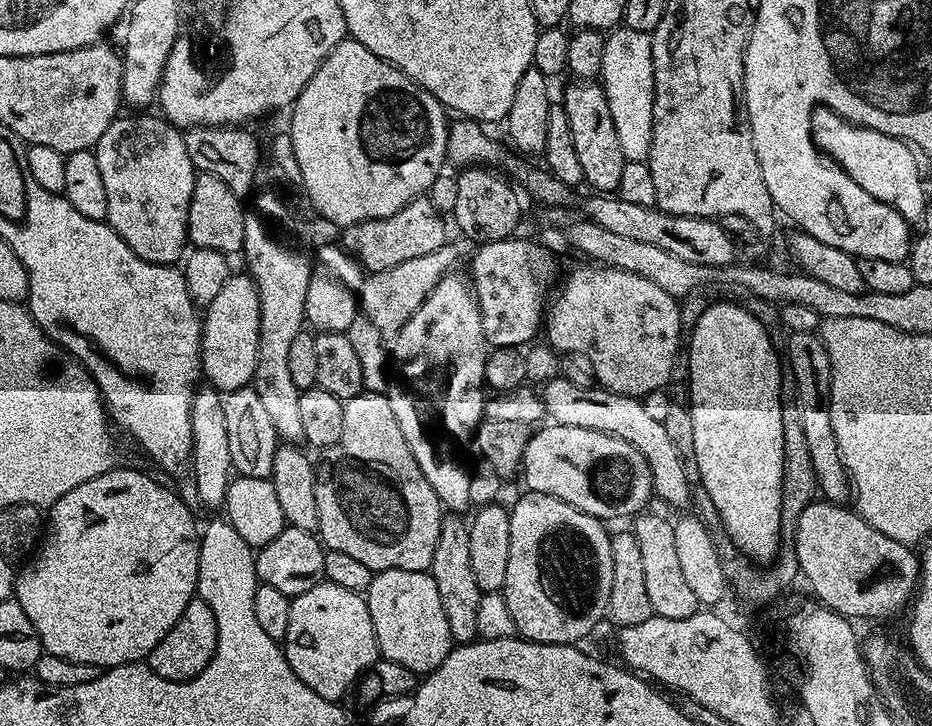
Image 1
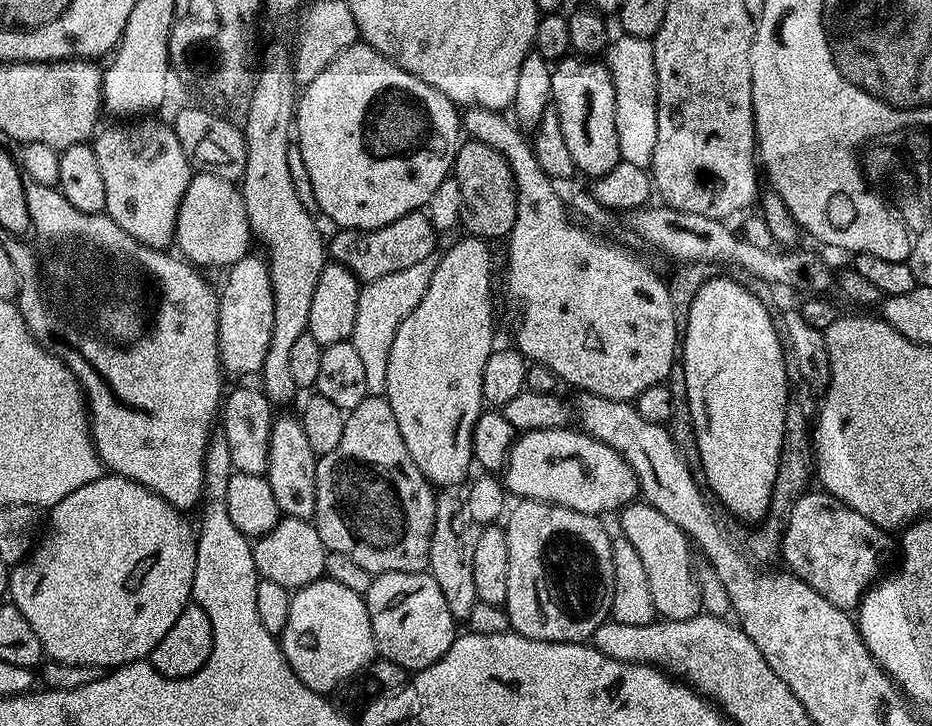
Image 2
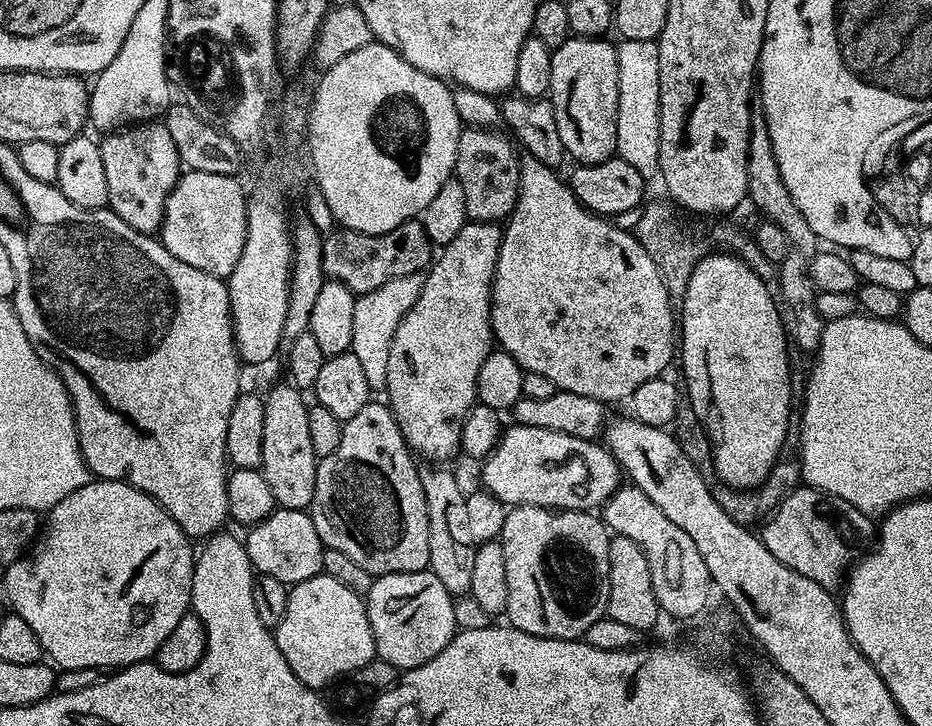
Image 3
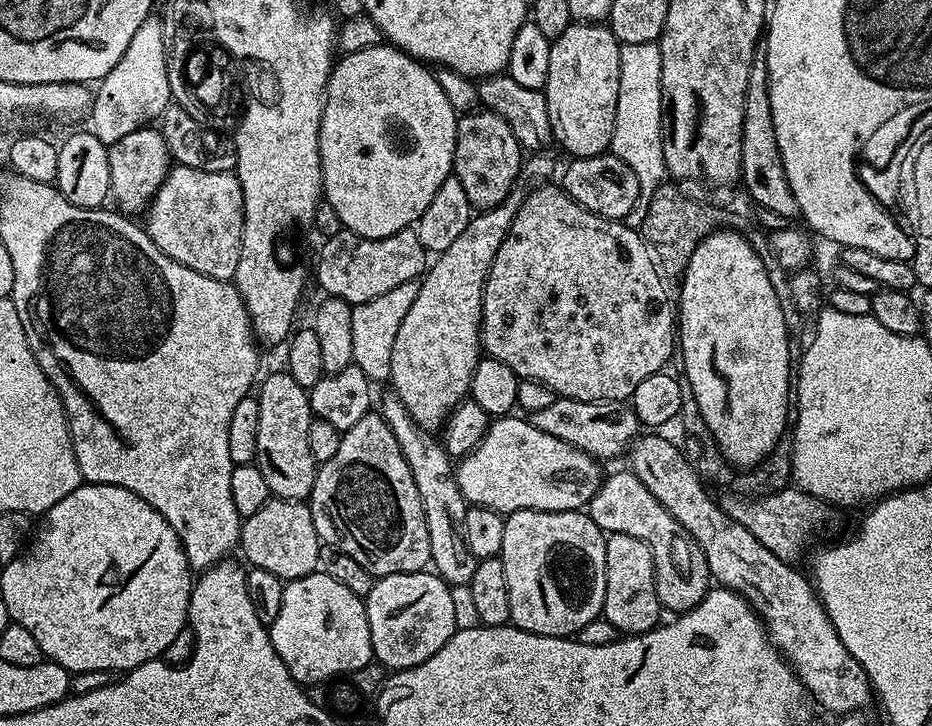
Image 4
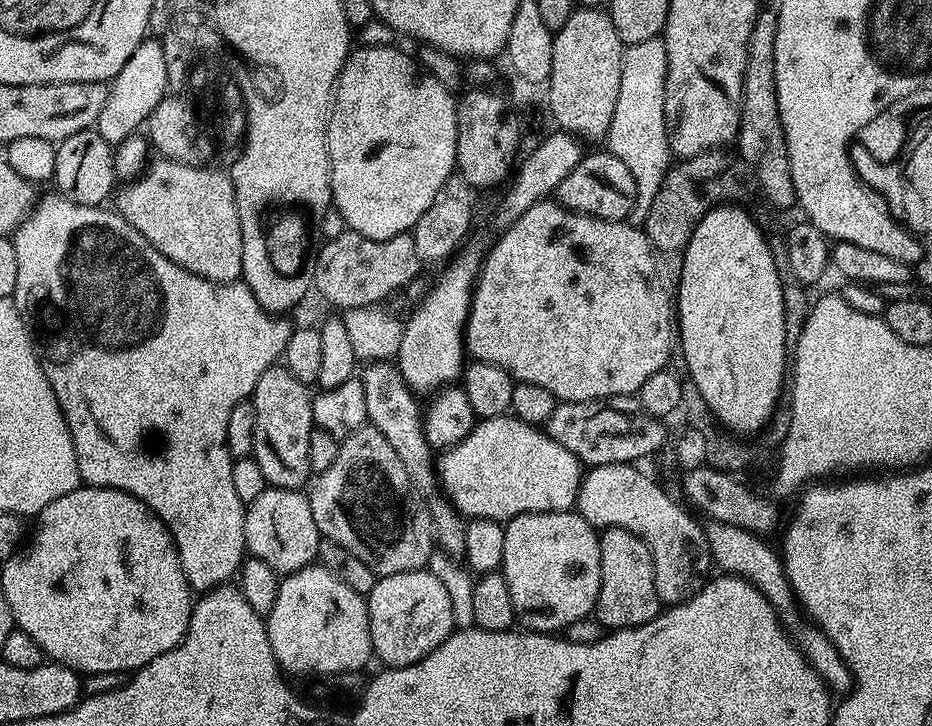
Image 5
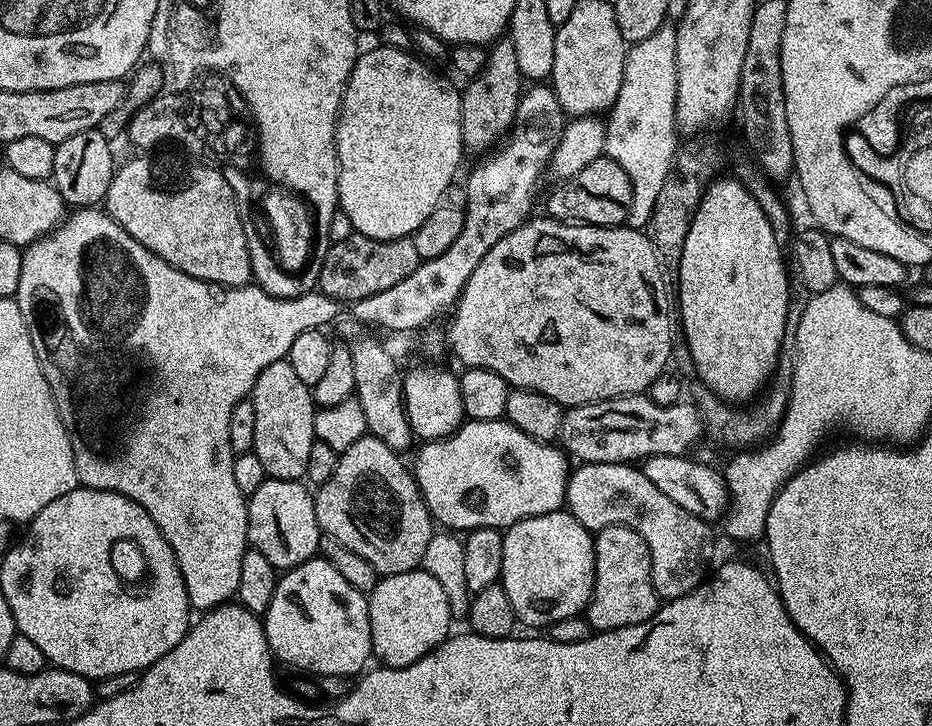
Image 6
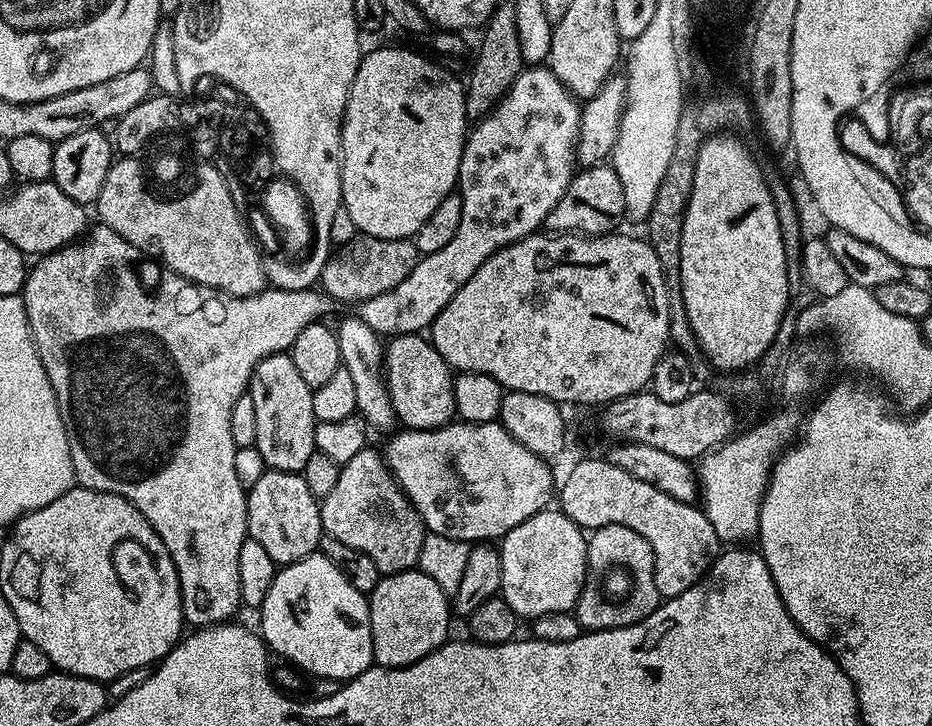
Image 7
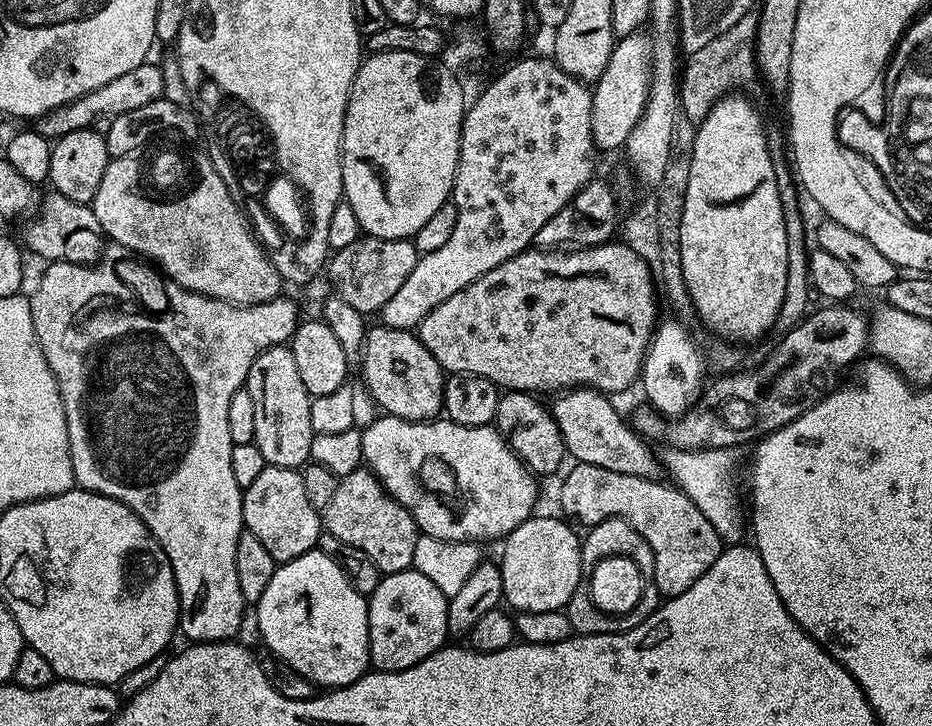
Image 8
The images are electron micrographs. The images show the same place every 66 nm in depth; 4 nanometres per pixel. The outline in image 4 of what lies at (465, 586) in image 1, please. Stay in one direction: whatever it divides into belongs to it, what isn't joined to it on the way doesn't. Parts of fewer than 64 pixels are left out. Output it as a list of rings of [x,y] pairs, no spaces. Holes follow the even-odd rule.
[[[388,394],[381,404],[379,401],[378,411],[386,426],[390,426],[394,438],[398,438],[398,450],[402,450],[406,466],[410,466],[410,474],[414,474],[414,486],[418,486],[422,510],[426,514],[426,530],[430,530],[431,567],[449,586],[468,585],[474,578],[478,561],[474,554],[470,554],[470,546],[466,546],[466,510],[470,505],[456,481],[453,457],[433,433],[416,425],[410,410],[406,410],[395,394]]]

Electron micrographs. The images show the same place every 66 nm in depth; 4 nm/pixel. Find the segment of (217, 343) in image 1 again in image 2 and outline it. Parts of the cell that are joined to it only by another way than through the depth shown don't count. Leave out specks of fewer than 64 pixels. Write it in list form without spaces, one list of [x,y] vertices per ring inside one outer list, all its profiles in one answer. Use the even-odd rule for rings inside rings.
[[[263,255],[243,256],[227,269],[224,285],[219,285],[218,350],[221,369],[229,377],[253,376],[259,373],[270,348],[270,334],[274,330],[274,294],[270,270]]]

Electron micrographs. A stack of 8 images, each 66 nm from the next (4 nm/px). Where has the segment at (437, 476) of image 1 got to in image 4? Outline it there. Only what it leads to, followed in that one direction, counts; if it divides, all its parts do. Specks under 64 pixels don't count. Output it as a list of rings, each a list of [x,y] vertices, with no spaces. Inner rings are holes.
[[[548,154],[529,155],[523,161],[520,170],[519,186],[512,188],[510,194],[506,194],[506,198],[498,206],[485,208],[473,214],[462,234],[446,250],[438,253],[419,281],[418,296],[407,311],[402,324],[398,327],[397,337],[394,338],[389,374],[391,391],[404,403],[406,410],[410,410],[416,425],[423,428],[425,432],[439,433],[456,405],[469,395],[468,387],[474,378],[474,370],[482,358],[480,319],[484,301],[484,283],[488,277],[488,271],[498,254],[498,246],[502,246],[522,206],[526,195],[525,190],[545,183],[551,177],[548,175],[555,168],[556,164],[548,157]]]

